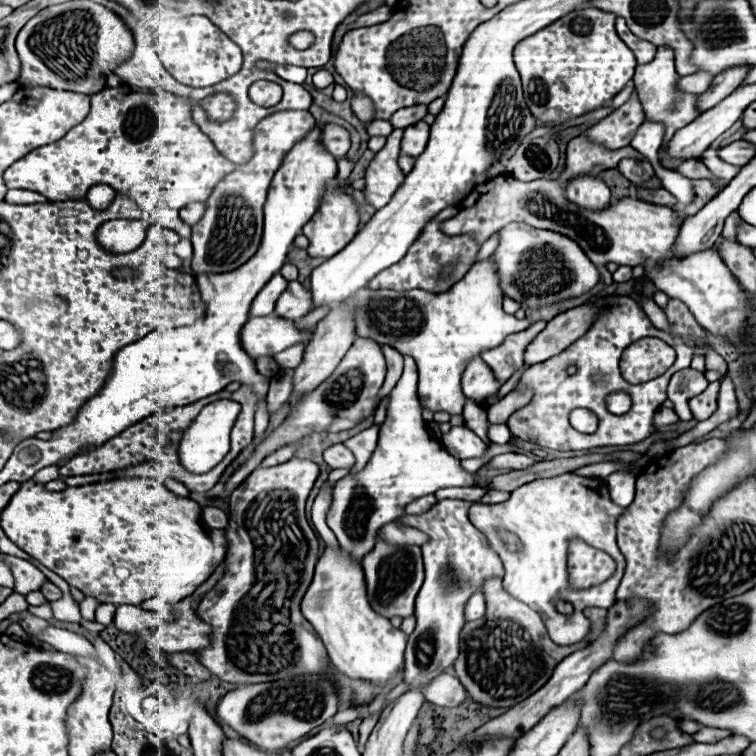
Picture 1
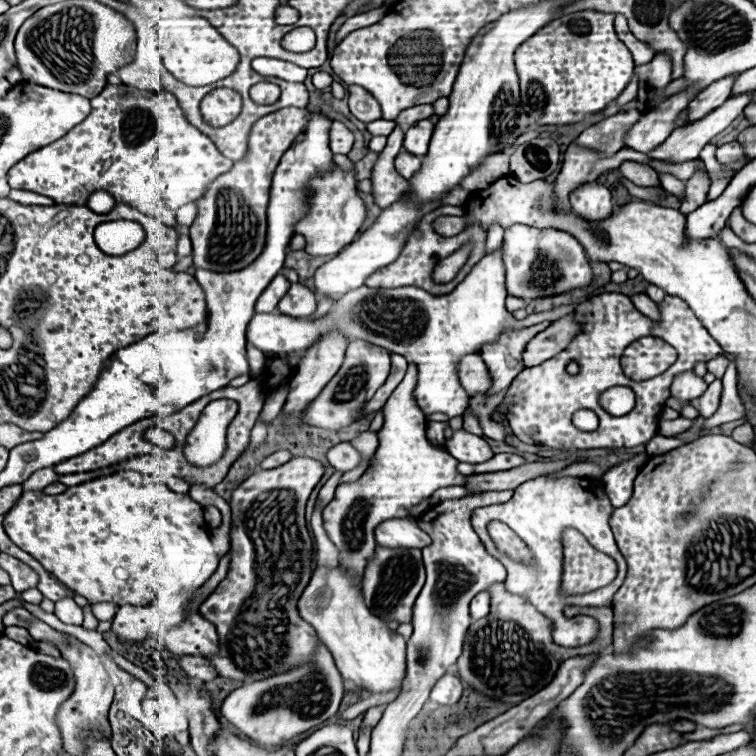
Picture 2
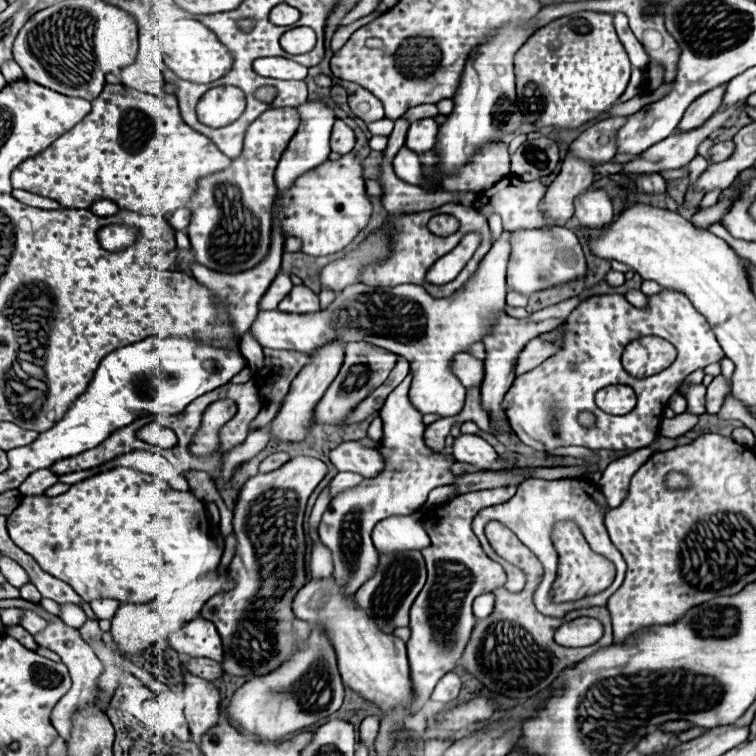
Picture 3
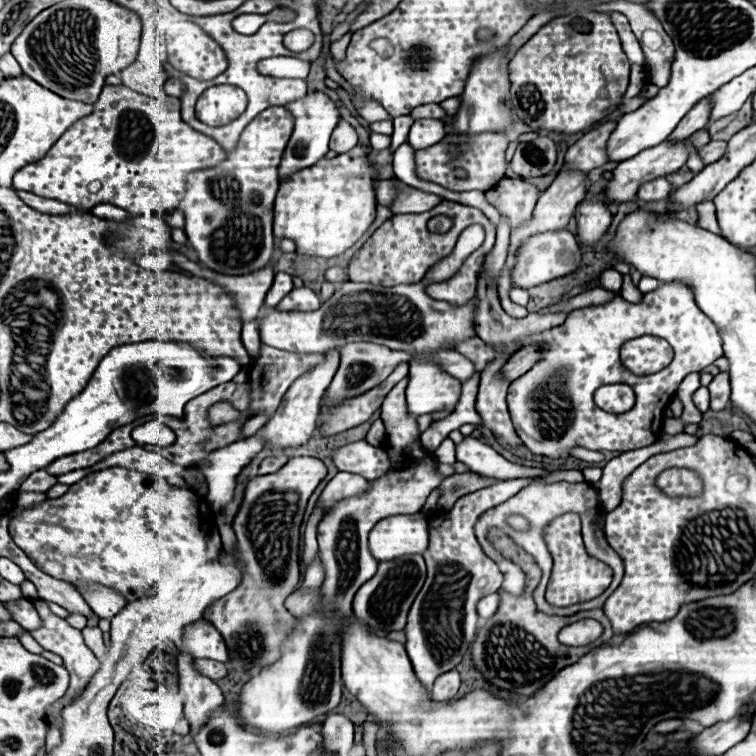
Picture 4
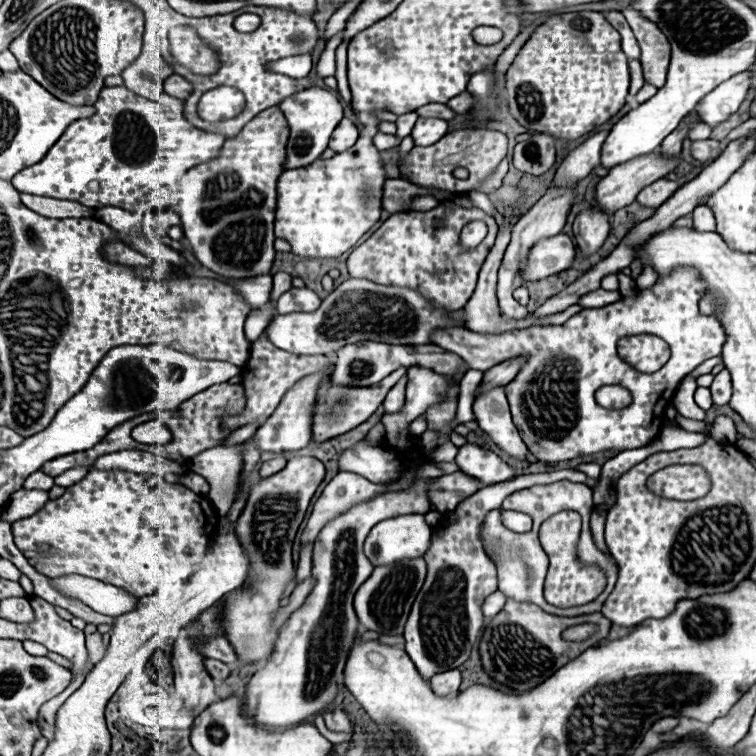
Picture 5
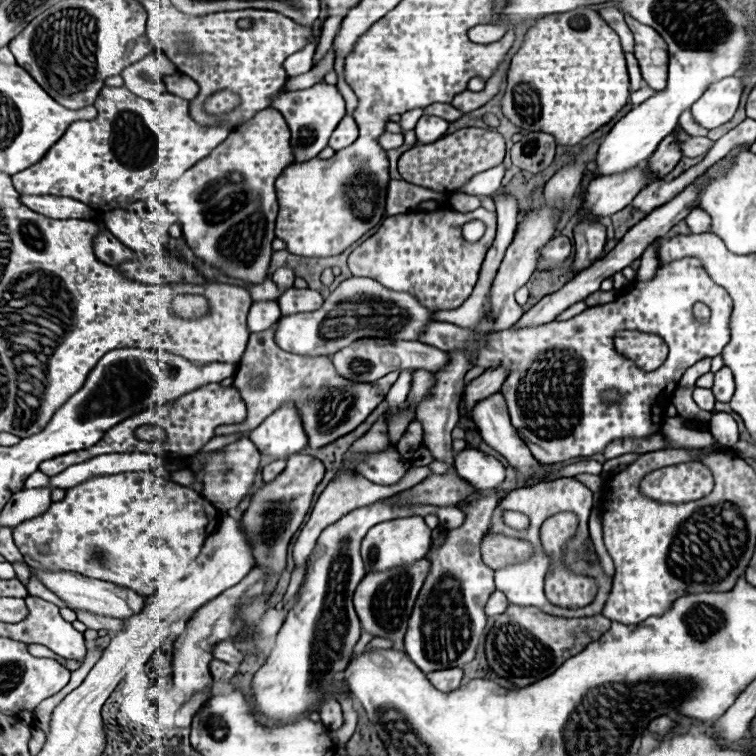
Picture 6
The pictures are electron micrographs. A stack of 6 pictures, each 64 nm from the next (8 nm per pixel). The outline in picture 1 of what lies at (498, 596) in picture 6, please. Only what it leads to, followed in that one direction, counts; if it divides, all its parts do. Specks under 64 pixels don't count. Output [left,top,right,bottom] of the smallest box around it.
[466,592,486,620]

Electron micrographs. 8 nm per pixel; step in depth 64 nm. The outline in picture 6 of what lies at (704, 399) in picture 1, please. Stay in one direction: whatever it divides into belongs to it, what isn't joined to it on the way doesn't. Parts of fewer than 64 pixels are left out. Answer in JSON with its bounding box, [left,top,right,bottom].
[712,366,734,402]

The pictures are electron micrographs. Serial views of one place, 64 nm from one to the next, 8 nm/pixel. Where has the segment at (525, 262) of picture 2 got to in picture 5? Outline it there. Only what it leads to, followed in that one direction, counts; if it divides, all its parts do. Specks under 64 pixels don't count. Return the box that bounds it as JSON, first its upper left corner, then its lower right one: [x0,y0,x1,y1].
[524,234,576,282]

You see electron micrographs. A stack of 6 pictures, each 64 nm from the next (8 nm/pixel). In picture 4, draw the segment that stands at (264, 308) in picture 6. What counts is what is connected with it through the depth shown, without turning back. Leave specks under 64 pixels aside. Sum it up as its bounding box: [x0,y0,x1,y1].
[242,318,260,358]

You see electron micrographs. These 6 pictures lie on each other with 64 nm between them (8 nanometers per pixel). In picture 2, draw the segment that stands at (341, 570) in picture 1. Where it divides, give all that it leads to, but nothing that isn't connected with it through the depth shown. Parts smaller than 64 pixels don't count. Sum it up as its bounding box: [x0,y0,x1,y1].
[298,568,406,694]

